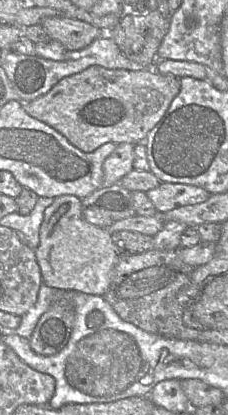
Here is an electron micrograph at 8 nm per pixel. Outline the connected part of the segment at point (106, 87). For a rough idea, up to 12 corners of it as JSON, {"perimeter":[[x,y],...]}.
{"perimeter":[[93,65],[23,105],[91,153],[142,143],[180,79]]}

